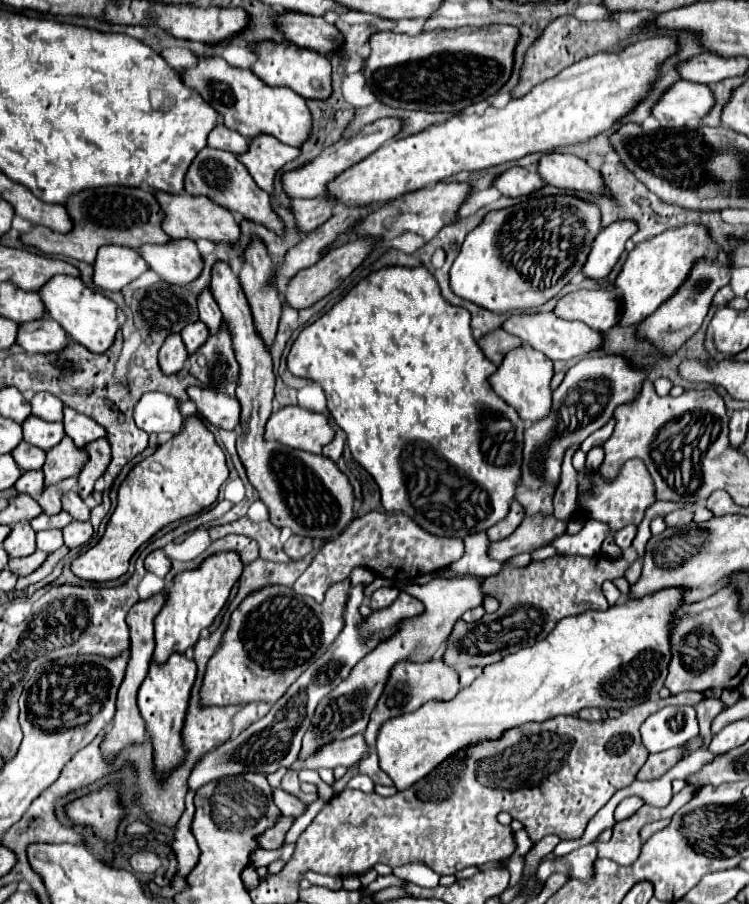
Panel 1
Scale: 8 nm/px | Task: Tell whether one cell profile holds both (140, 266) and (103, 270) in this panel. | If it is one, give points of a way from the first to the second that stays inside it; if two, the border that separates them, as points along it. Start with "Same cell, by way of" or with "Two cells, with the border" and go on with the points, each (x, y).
Same cell, by way of (128, 268)

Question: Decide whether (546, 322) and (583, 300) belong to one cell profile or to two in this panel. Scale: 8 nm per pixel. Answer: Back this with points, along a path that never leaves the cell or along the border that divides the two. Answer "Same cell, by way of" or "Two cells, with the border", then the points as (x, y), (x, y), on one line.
Two cells, with the border (553, 312), (562, 319), (567, 319), (568, 321), (581, 321), (582, 323), (585, 323), (586, 325), (592, 327), (592, 329), (597, 329), (602, 332)

